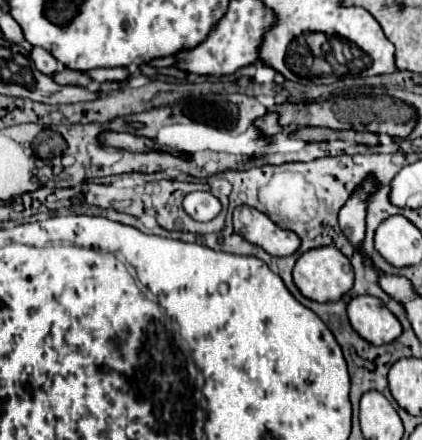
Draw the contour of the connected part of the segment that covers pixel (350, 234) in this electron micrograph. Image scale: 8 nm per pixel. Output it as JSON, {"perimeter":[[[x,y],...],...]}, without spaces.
{"perimeter":[[[370,174],[366,180],[360,182],[360,186],[350,194],[350,198],[340,208],[340,214],[338,214],[340,228],[356,250],[364,242],[366,210],[368,210],[368,204],[370,204],[370,196],[378,190],[378,186],[380,186],[380,182]]]}

